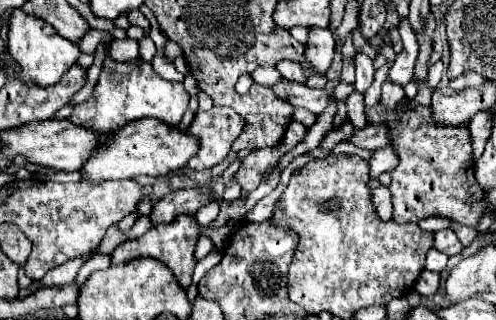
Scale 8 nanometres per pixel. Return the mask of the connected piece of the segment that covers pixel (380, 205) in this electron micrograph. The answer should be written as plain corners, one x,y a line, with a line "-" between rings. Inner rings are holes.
372,198
372,204
374,204
378,216
380,216
384,222
392,220
392,204
390,204
390,198

